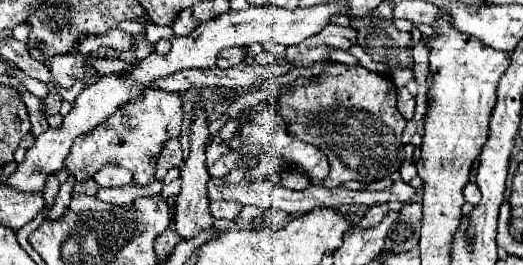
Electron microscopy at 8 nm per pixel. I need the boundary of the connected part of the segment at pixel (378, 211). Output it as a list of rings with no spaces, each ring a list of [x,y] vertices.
[[[374,204],[374,206],[368,208],[368,212],[360,218],[358,226],[362,226],[362,228],[374,228],[374,226],[378,226],[378,222],[386,216],[386,212],[388,212],[388,204]]]

